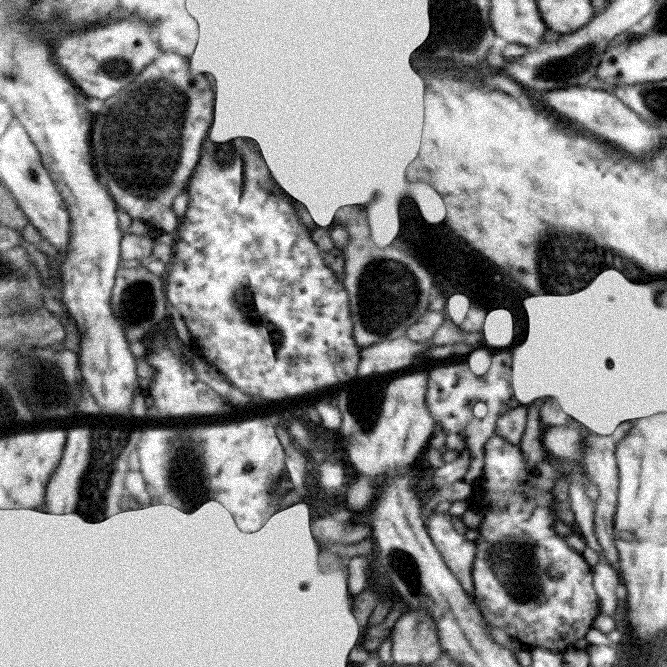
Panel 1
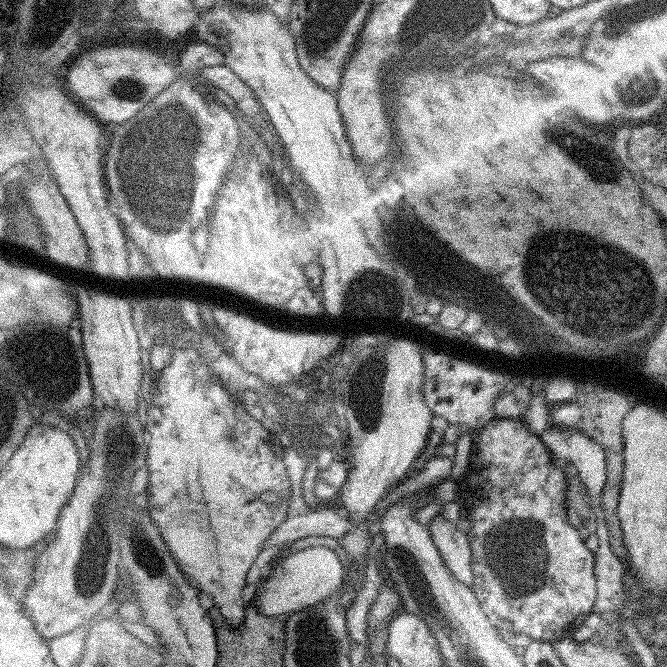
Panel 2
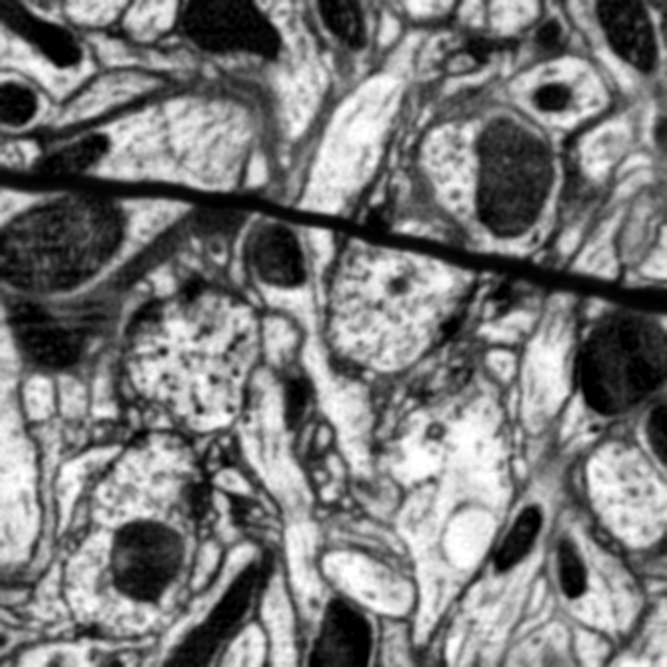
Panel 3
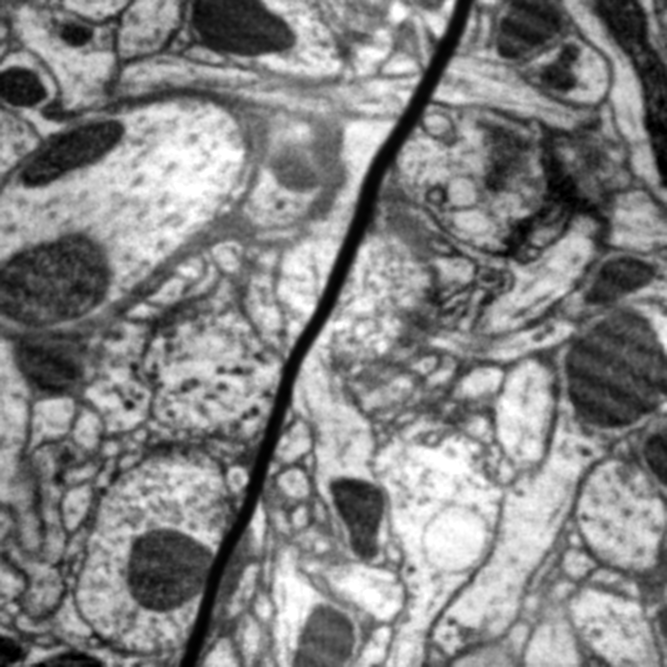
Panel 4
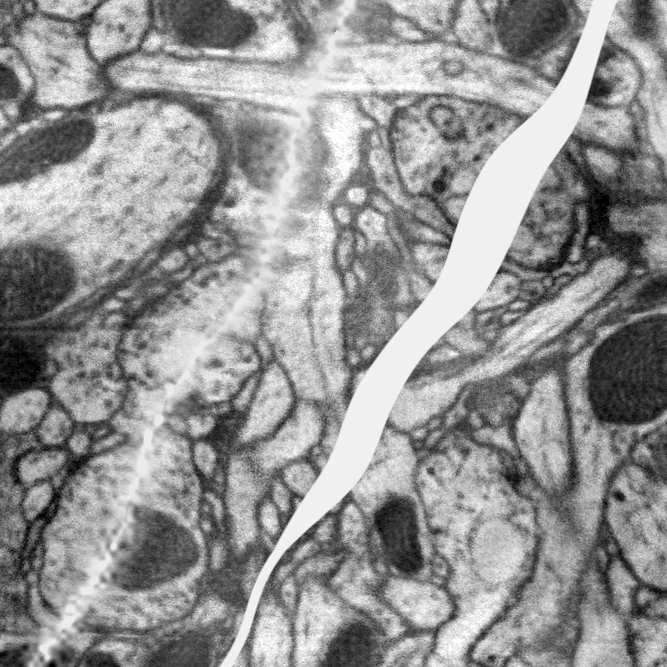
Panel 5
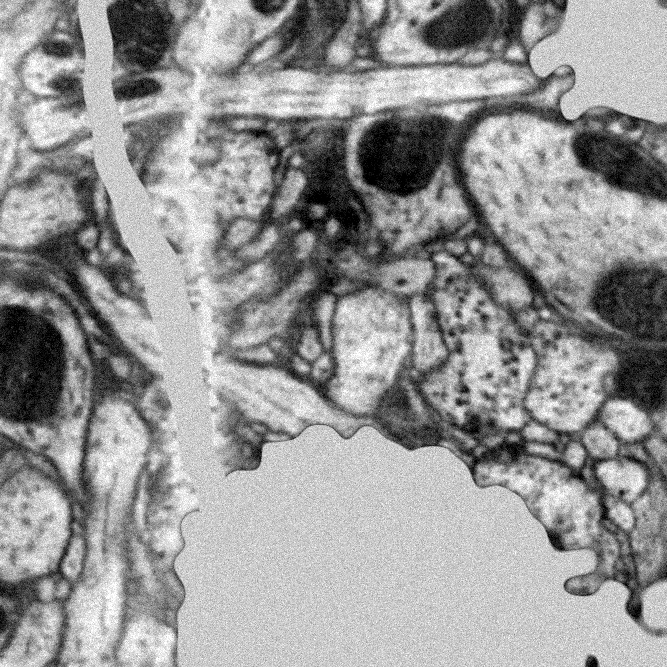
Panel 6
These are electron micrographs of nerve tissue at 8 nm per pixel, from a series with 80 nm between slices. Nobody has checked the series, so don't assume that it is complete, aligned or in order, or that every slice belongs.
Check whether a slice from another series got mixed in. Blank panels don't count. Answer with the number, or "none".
none

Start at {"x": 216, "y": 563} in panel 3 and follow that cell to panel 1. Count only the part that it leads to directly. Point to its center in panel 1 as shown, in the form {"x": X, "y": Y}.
{"x": 456, "y": 551}

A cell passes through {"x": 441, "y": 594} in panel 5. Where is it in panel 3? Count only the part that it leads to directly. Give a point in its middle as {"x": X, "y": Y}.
{"x": 360, "y": 578}

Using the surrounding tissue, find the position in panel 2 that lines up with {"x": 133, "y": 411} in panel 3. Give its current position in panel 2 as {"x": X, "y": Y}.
{"x": 531, "y": 393}

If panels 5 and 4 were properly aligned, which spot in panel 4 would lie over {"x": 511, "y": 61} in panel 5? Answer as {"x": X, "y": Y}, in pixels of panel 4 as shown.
{"x": 507, "y": 70}

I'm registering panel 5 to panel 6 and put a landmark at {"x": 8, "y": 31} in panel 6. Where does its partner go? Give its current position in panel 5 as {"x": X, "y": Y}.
{"x": 657, "y": 34}

